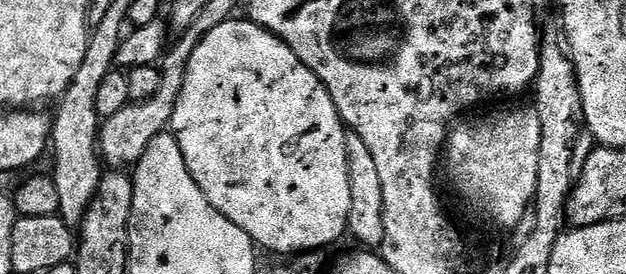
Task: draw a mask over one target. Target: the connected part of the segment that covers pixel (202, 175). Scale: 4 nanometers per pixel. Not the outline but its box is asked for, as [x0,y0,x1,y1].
[170,20,350,254]

